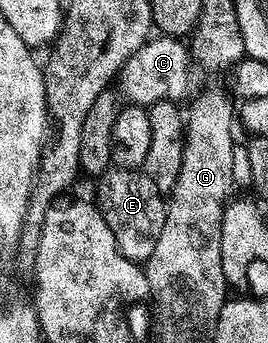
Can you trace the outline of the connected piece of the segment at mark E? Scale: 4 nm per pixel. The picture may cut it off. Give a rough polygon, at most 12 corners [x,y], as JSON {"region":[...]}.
{"region":[[110,167],[96,204],[128,260],[147,262],[167,202],[143,170]]}

